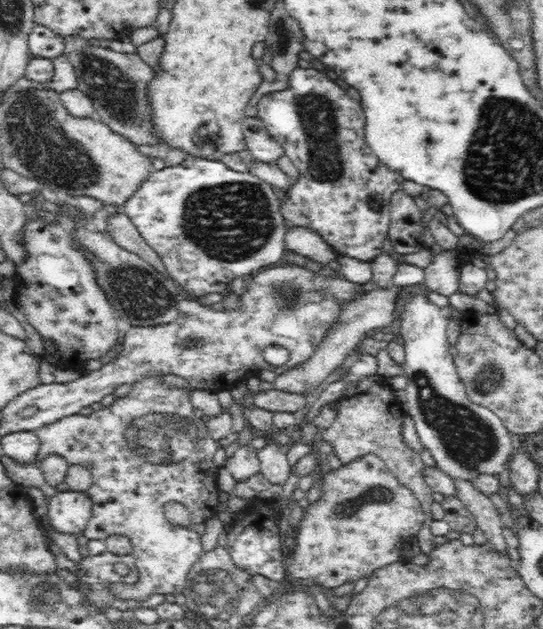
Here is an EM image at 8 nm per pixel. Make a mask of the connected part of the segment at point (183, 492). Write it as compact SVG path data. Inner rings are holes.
M162 374L144 376L129 384L126 396L115 398L102 410L92 411L89 416L72 414L34 431L41 443L38 461L49 455L60 455L69 466L79 465L90 471L92 485L87 492L93 502L92 516L83 530L88 540L124 534L131 541L133 552L130 555L135 559L138 578L132 583L108 584L110 595L122 601L143 601L153 594L180 593L186 584L188 570L205 553L200 534L204 534L206 520L216 516L215 509L220 503L217 486L219 468L214 465L218 442L208 435L206 427L211 417L199 415L191 404L188 391L172 387L162 377ZM166 502L179 502L186 506L191 512L194 530L168 522L163 509Z

